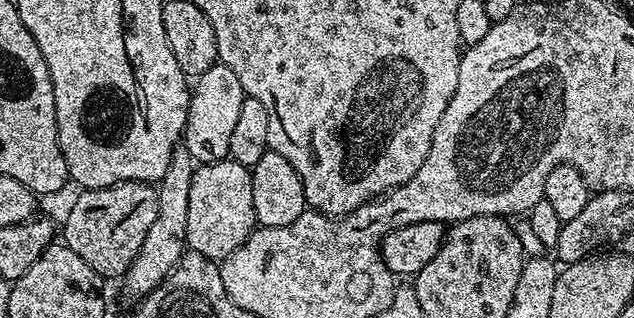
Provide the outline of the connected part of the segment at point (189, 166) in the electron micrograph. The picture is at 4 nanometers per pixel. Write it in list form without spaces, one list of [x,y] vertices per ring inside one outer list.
[[[183,146],[172,151],[170,166],[166,166],[166,174],[158,182],[158,218],[154,218],[154,226],[150,226],[150,234],[146,234],[146,242],[142,242],[142,250],[134,258],[131,266],[124,271],[122,283],[130,295],[143,298],[152,292],[172,273],[172,267],[178,263],[186,251],[186,217],[190,211],[190,182],[194,178],[197,165]]]

